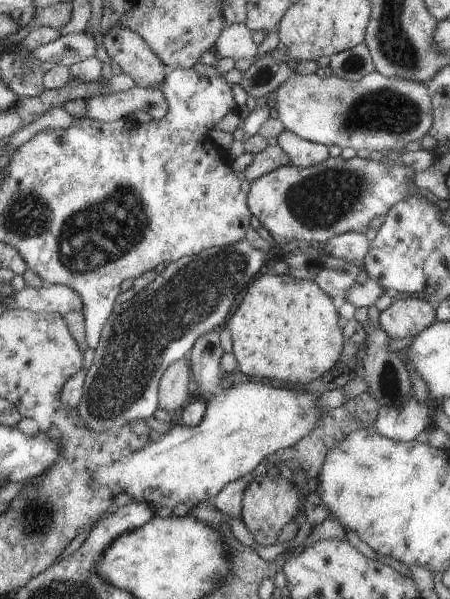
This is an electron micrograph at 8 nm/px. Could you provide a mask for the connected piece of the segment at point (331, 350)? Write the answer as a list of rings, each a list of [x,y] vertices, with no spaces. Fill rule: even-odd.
[[[268,270],[261,272],[252,281],[246,292],[239,299],[230,317],[228,317],[224,328],[228,328],[231,333],[233,353],[237,359],[236,369],[242,374],[248,375],[248,377],[258,377],[258,379],[280,379],[280,381],[286,381],[286,383],[310,383],[310,381],[314,381],[316,377],[320,377],[331,367],[334,367],[343,348],[343,328],[339,324],[339,313],[336,312],[336,307],[332,304],[332,298],[312,280],[299,280],[289,274],[278,275]]]

